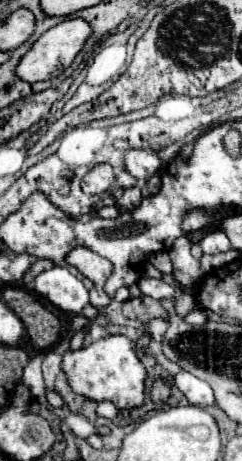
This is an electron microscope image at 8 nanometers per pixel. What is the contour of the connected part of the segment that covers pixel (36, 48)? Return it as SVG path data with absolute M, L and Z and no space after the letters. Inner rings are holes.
M84 19L62 21L60 25L48 29L38 41L34 41L34 45L30 47L30 51L16 65L16 75L20 75L20 79L30 81L30 83L58 77L64 69L70 67L70 63L74 61L74 57L78 55L78 51L84 47L84 43L86 43L88 37L90 37L90 25Z

